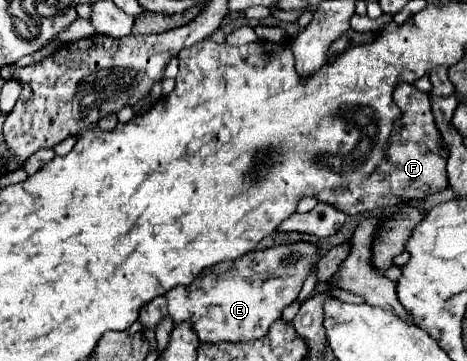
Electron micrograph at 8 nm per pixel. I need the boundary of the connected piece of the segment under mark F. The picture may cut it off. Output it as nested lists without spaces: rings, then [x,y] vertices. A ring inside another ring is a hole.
[[[402,83],[400,87],[396,87],[394,99],[402,109],[402,117],[396,121],[396,127],[392,129],[392,135],[388,139],[388,151],[384,163],[380,163],[380,167],[376,167],[376,171],[360,185],[334,189],[334,191],[320,191],[316,199],[324,203],[332,203],[346,215],[358,215],[382,207],[396,207],[412,199],[424,199],[446,187],[448,151],[444,149],[442,135],[434,125],[434,115],[430,109],[428,95],[418,91],[414,85]]]

